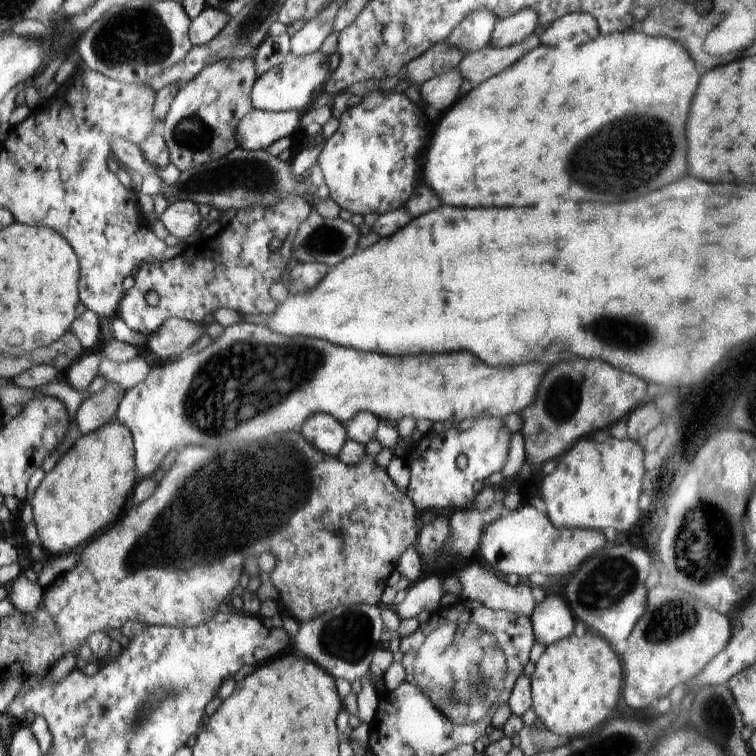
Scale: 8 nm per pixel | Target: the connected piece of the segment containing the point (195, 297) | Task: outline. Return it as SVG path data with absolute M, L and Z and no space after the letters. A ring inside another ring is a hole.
M288 195L274 206L246 206L238 210L218 235L188 241L172 260L140 264L133 274L134 286L124 293L118 316L132 330L151 335L168 318L207 324L219 308L235 310L242 316L273 313L278 304L270 296L270 286L282 281L290 269L296 233L310 211L311 206L304 198ZM272 240L278 240L282 246L272 250ZM150 291L160 297L156 306L146 303L145 296Z

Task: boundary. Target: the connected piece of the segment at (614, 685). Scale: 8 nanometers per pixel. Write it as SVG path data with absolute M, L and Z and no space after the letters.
M586 630L580 638L572 633L568 638L547 646L536 662L531 676L533 709L546 728L558 736L573 738L587 735L608 721L610 712L616 708L622 695L622 680L622 664L618 662L618 656L610 650L610 644L603 636L590 630Z

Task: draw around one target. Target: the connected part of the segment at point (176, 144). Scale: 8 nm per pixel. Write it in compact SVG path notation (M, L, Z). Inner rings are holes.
M253 58L218 60L179 89L168 114L161 122L171 163L181 172L226 156L237 147L236 128L241 118L253 109L250 92L257 79Z

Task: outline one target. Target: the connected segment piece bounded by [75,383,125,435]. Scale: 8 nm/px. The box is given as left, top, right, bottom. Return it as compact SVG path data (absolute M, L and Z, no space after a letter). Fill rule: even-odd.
M109 383L104 390L86 398L77 408L76 424L83 435L98 430L101 426L112 422L116 418L119 400L125 394L119 384Z

